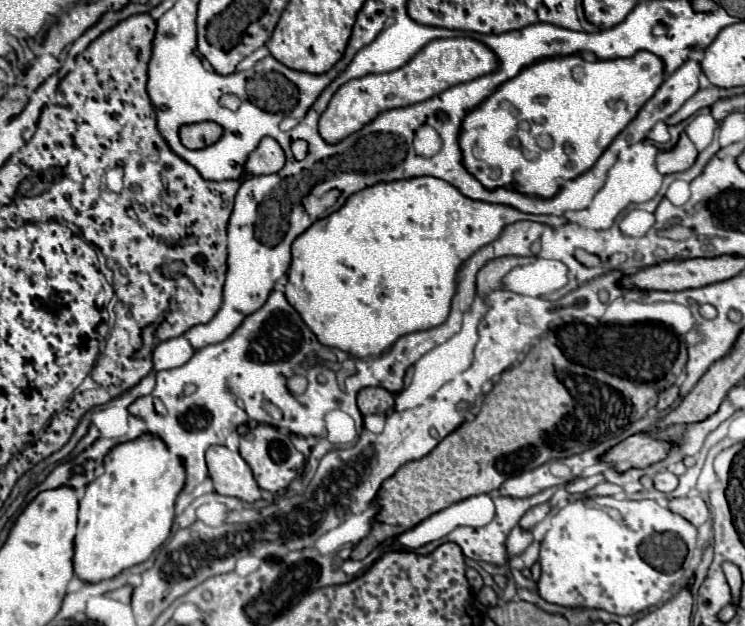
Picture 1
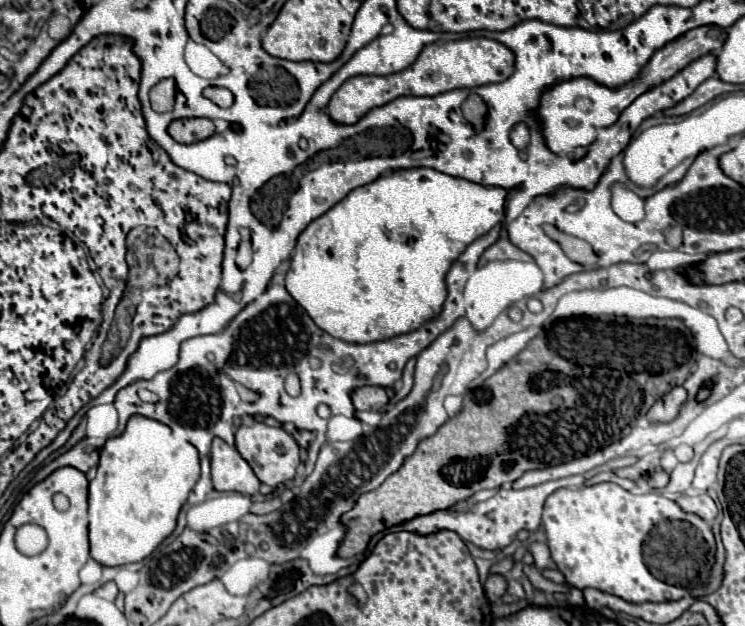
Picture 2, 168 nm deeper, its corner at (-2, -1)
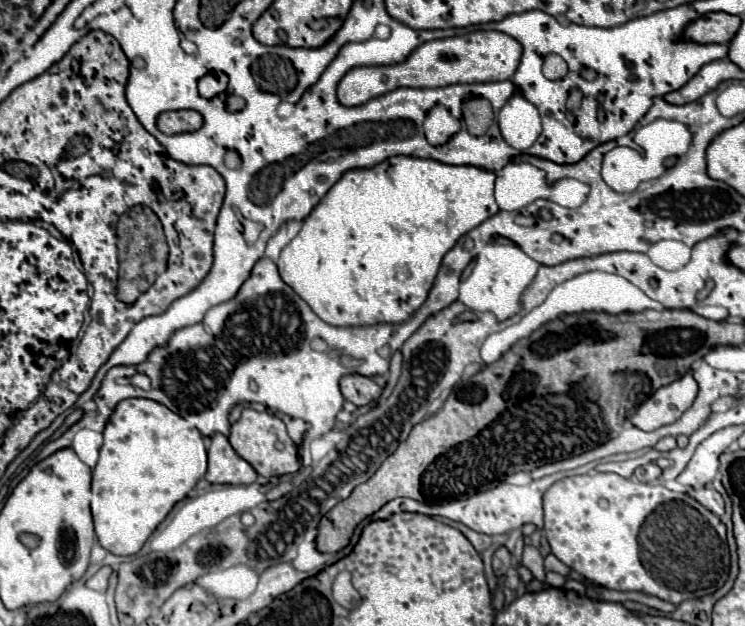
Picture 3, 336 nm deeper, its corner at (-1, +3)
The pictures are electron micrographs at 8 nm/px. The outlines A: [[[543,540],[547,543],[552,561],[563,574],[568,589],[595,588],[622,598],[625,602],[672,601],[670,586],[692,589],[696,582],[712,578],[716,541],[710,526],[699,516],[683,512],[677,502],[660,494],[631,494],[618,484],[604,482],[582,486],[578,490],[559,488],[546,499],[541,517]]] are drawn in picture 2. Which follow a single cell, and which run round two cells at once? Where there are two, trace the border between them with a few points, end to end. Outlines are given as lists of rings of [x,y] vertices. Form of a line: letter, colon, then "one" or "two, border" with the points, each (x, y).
A: one

